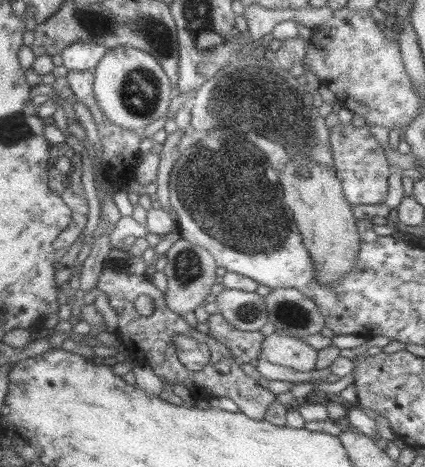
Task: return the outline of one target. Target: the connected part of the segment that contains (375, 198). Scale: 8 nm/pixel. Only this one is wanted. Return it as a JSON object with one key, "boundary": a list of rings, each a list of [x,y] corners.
{"boundary":[[[352,121],[330,127],[329,147],[334,159],[336,177],[340,180],[344,197],[350,205],[382,204],[388,192],[391,166],[386,161],[382,145],[373,137],[368,126],[356,127]]]}

